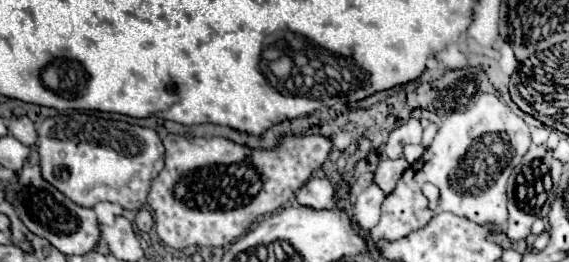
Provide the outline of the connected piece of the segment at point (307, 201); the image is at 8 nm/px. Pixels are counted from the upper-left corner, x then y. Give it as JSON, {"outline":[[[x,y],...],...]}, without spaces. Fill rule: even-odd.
{"outline":[[[325,177],[309,179],[295,195],[299,205],[313,209],[331,209],[333,207],[333,185]]]}

